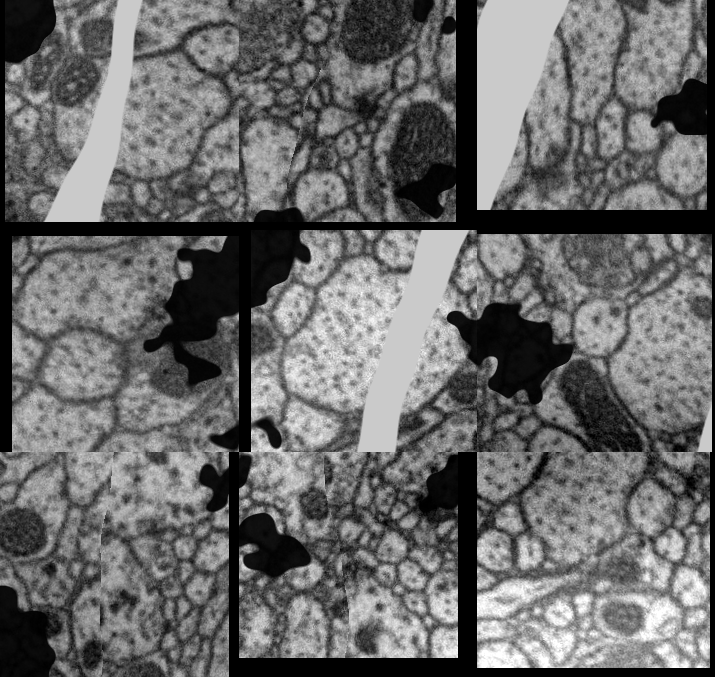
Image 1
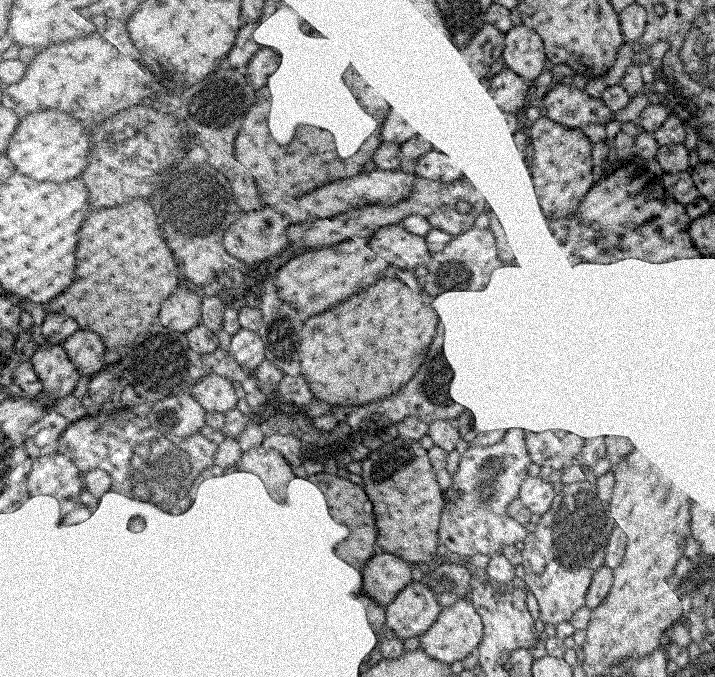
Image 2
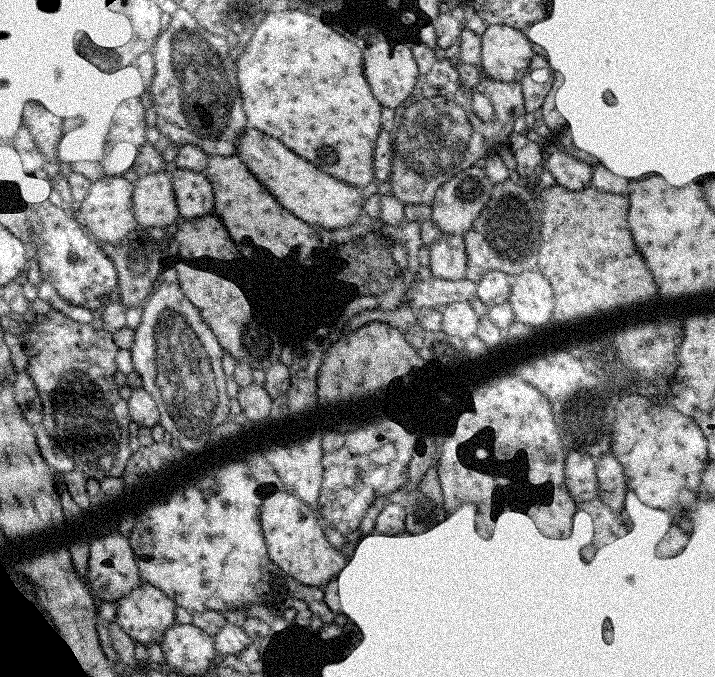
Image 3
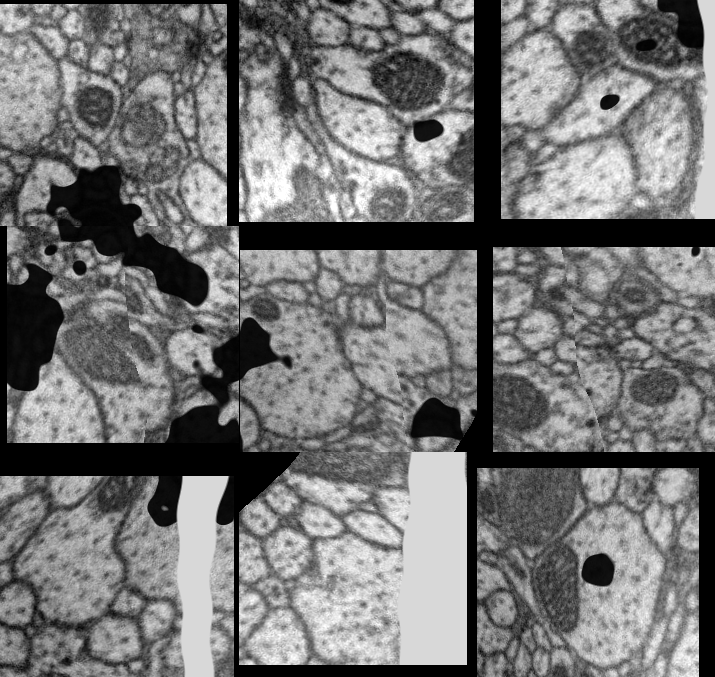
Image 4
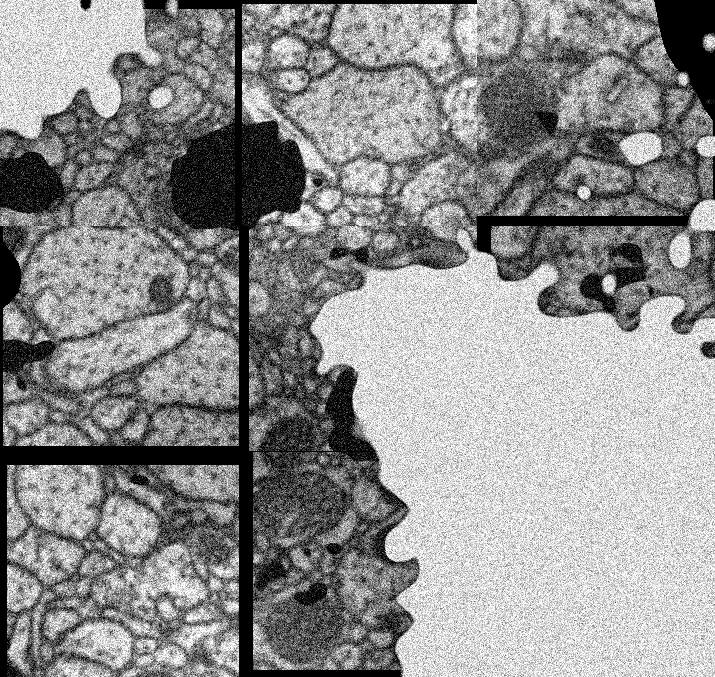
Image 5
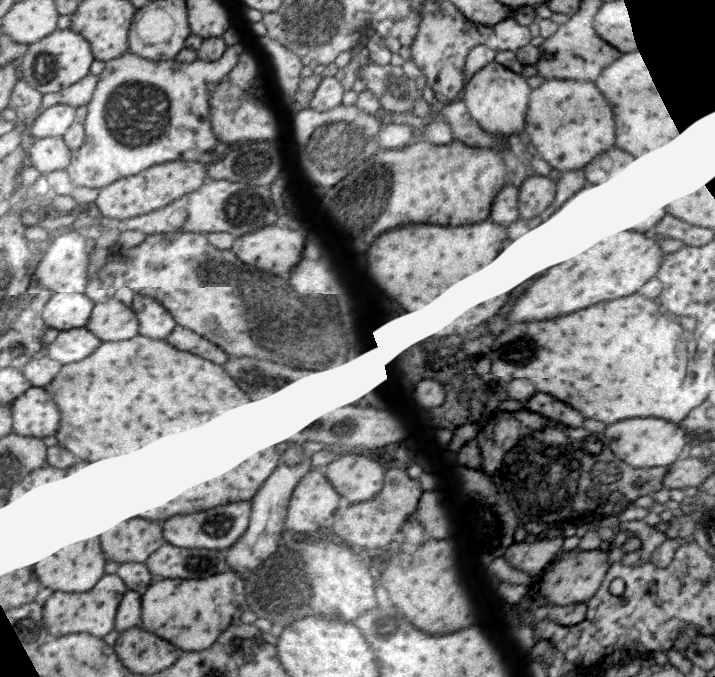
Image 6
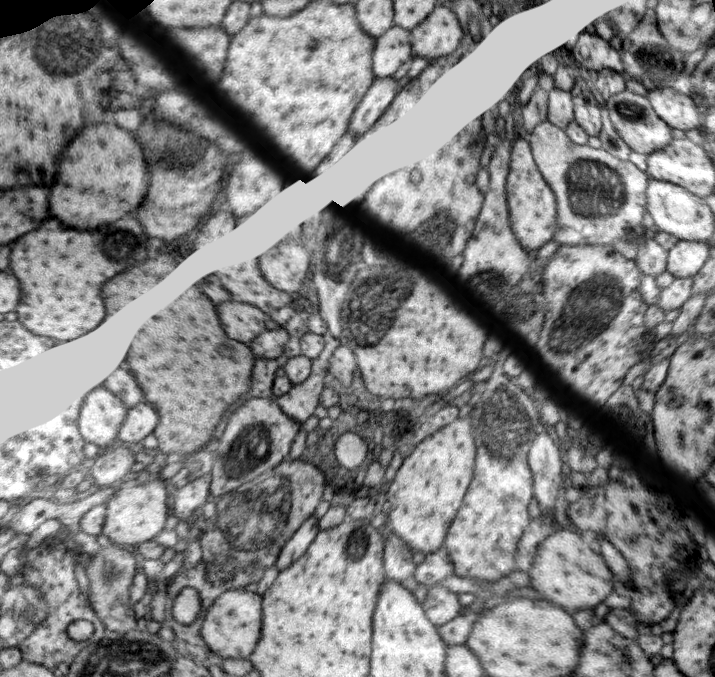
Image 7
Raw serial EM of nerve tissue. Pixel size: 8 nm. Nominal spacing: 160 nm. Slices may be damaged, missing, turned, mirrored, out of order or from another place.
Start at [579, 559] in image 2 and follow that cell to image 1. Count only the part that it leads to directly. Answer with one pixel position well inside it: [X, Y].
[372, 28]

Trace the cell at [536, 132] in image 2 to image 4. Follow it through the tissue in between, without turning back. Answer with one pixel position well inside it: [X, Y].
[361, 127]

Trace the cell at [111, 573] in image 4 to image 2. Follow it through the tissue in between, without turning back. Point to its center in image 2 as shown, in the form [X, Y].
[32, 239]

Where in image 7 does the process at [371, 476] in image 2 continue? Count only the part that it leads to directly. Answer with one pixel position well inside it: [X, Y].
[505, 428]

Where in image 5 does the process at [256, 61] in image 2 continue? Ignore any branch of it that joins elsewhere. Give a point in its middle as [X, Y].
[579, 173]

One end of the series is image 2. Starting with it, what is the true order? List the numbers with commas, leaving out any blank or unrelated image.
2, 3, 1, 5, 6, 7, 4

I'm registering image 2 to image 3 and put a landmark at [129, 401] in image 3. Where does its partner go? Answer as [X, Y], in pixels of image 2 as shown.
[540, 510]

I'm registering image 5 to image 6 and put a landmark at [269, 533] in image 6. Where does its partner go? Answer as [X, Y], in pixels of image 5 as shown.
[523, 169]

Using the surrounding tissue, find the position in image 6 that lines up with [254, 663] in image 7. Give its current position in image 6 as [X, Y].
[682, 412]

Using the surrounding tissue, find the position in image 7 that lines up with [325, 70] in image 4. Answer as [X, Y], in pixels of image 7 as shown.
[536, 139]

